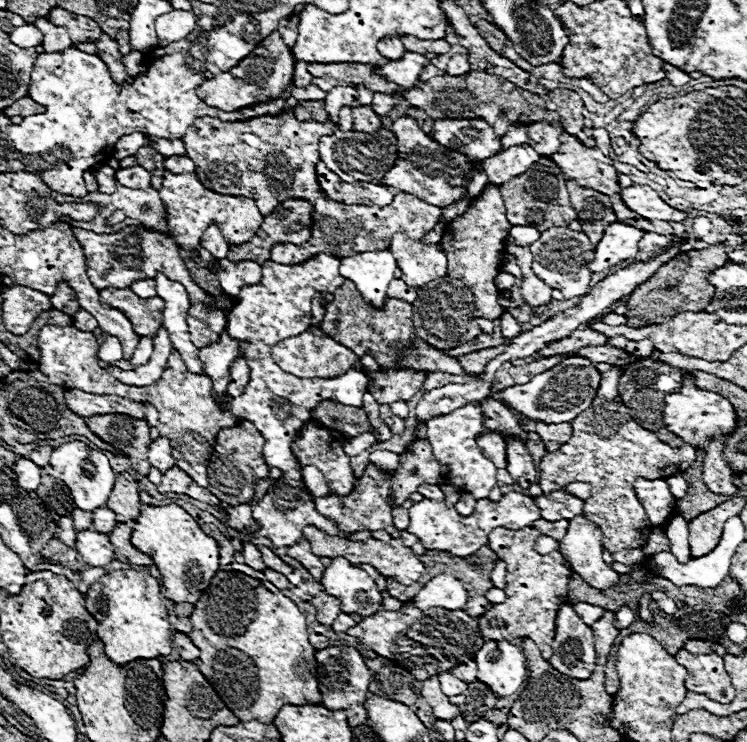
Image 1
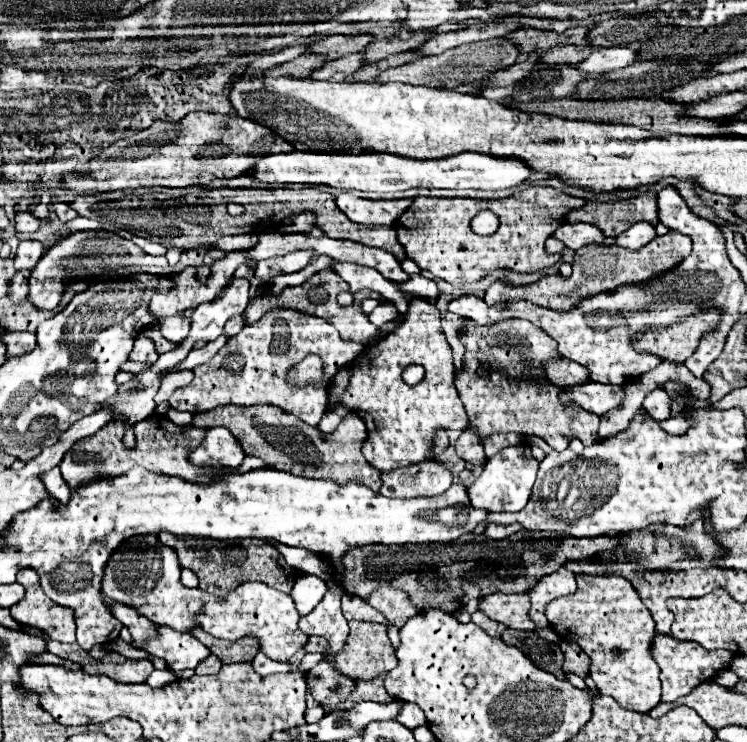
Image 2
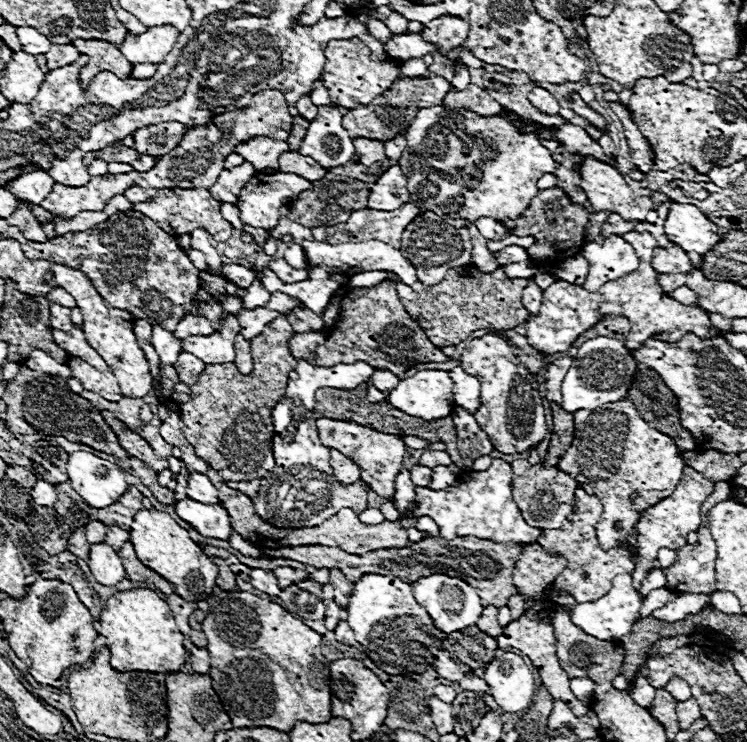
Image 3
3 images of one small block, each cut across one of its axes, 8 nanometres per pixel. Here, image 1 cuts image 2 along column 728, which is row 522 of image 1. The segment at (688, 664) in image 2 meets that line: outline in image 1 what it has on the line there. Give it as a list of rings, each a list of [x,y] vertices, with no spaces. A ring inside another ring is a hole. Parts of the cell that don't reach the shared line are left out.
[[[636,478],[634,488],[636,488],[636,496],[644,504],[644,510],[652,526],[662,526],[664,522],[668,522],[672,514],[676,514],[676,498],[672,496],[666,480]]]

